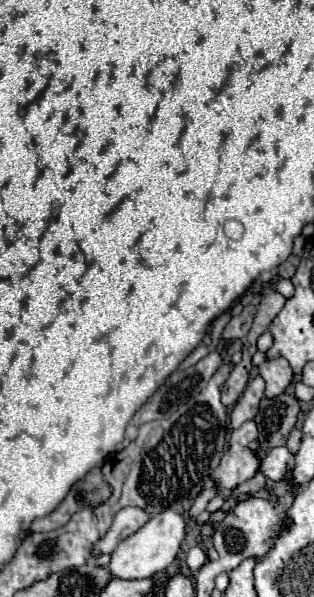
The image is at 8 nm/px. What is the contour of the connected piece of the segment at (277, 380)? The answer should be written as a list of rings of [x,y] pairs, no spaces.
[[[267,359],[259,365],[259,375],[265,379],[265,397],[273,399],[277,395],[281,395],[287,385],[293,379],[293,371],[291,365],[287,363],[287,359]]]

